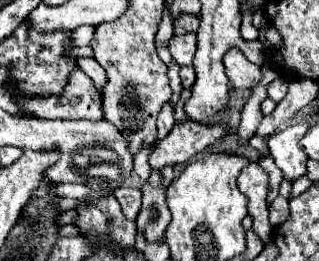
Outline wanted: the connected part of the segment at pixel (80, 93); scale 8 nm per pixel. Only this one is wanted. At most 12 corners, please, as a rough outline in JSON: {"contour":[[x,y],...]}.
{"contour":[[83,70],[65,92],[25,102],[37,118],[101,120],[101,96]]}

